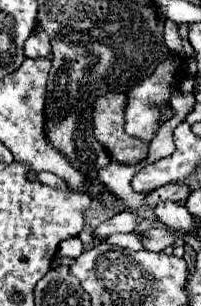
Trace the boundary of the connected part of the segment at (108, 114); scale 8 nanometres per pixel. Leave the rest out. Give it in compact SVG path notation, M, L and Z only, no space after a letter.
M107 92L101 98L97 98L93 110L95 136L103 144L103 148L111 154L113 160L123 164L137 164L147 158L149 146L125 134L123 108L125 108L125 94Z

